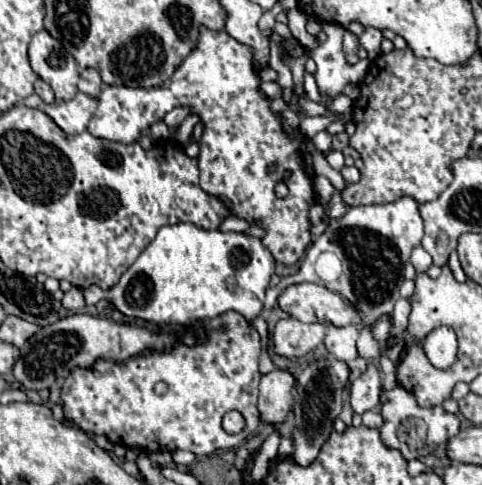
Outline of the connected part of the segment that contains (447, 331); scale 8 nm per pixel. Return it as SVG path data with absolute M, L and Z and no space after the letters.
M438 327L424 339L424 353L436 369L448 369L456 361L456 333L452 327Z

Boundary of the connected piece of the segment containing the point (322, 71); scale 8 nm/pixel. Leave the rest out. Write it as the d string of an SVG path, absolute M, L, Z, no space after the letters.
M324 23L326 35L328 39L324 43L320 43L314 53L312 59L318 67L316 71L316 79L318 79L318 87L322 93L336 97L338 93L342 93L346 83L358 83L364 79L370 61L358 61L356 65L350 65L342 53L342 35L344 35L344 27L342 25L334 25L334 23Z

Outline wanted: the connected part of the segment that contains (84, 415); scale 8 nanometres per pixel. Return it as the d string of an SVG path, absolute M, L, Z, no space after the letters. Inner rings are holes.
M228 311L212 319L212 331L204 335L202 343L184 345L182 341L176 341L176 349L170 349L168 353L140 353L140 357L130 357L124 363L100 359L100 361L94 361L96 363L94 367L74 369L64 379L62 393L60 393L64 417L70 419L76 429L88 435L92 433L104 435L112 443L120 443L128 449L140 449L146 453L152 453L152 451L172 453L176 449L184 449L200 457L200 455L210 455L216 449L230 449L242 443L260 425L258 407L256 407L258 383L260 383L258 357L260 357L258 331L240 313ZM232 409L240 411L246 419L246 427L238 435L230 435L220 427L222 415Z

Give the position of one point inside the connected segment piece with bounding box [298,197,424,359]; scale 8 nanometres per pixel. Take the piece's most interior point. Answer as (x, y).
(374, 242)

